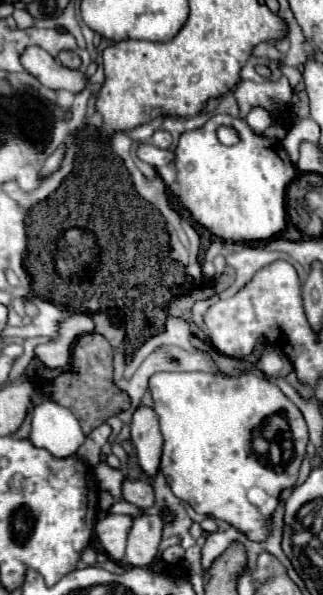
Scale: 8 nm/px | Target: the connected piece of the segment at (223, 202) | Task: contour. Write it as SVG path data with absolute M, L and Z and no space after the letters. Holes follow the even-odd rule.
M217 114L209 118L203 128L183 132L175 148L173 166L177 172L179 198L181 198L183 208L187 208L193 220L205 226L211 234L223 240L235 240L235 242L253 242L253 240L259 242L259 240L273 238L285 228L285 190L289 182L293 180L293 176L297 174L297 168L289 160L287 152L281 148L277 140L255 134L243 118L229 116L229 114ZM223 124L233 126L239 132L239 136L243 136L235 146L225 146L217 140L215 130Z

